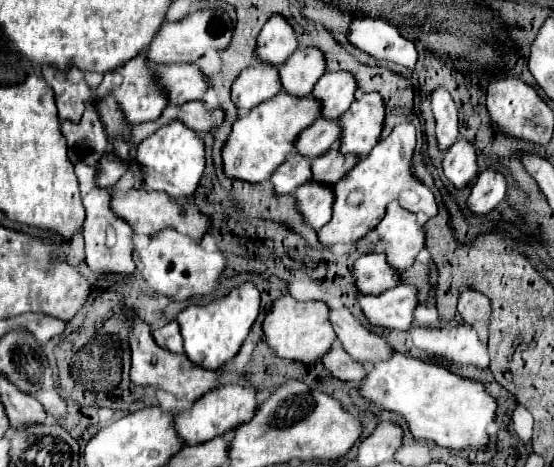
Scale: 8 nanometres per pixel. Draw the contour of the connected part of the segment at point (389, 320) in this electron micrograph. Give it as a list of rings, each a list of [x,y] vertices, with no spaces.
[[[399,283],[381,295],[361,295],[359,305],[371,325],[409,331],[413,327],[413,313],[419,307],[417,287]]]

